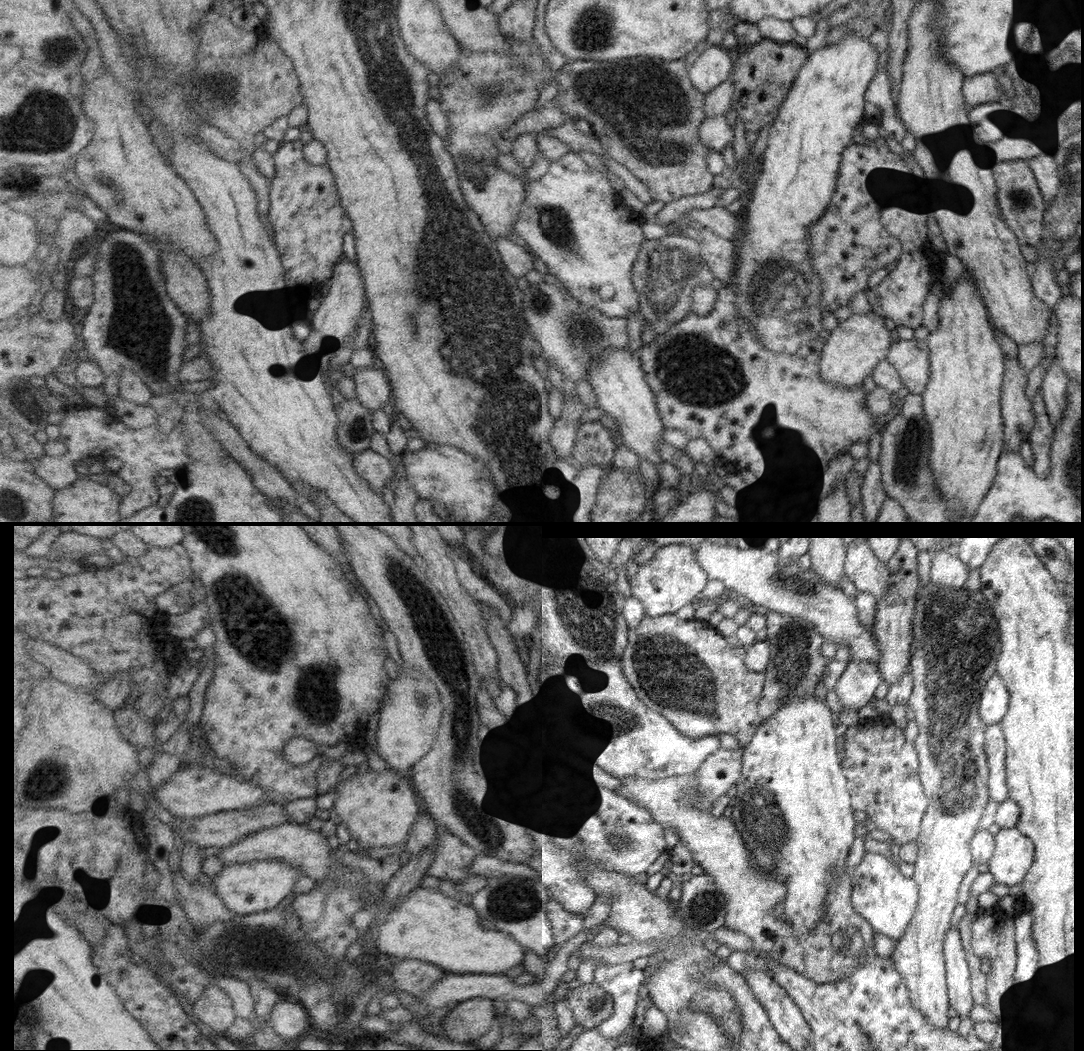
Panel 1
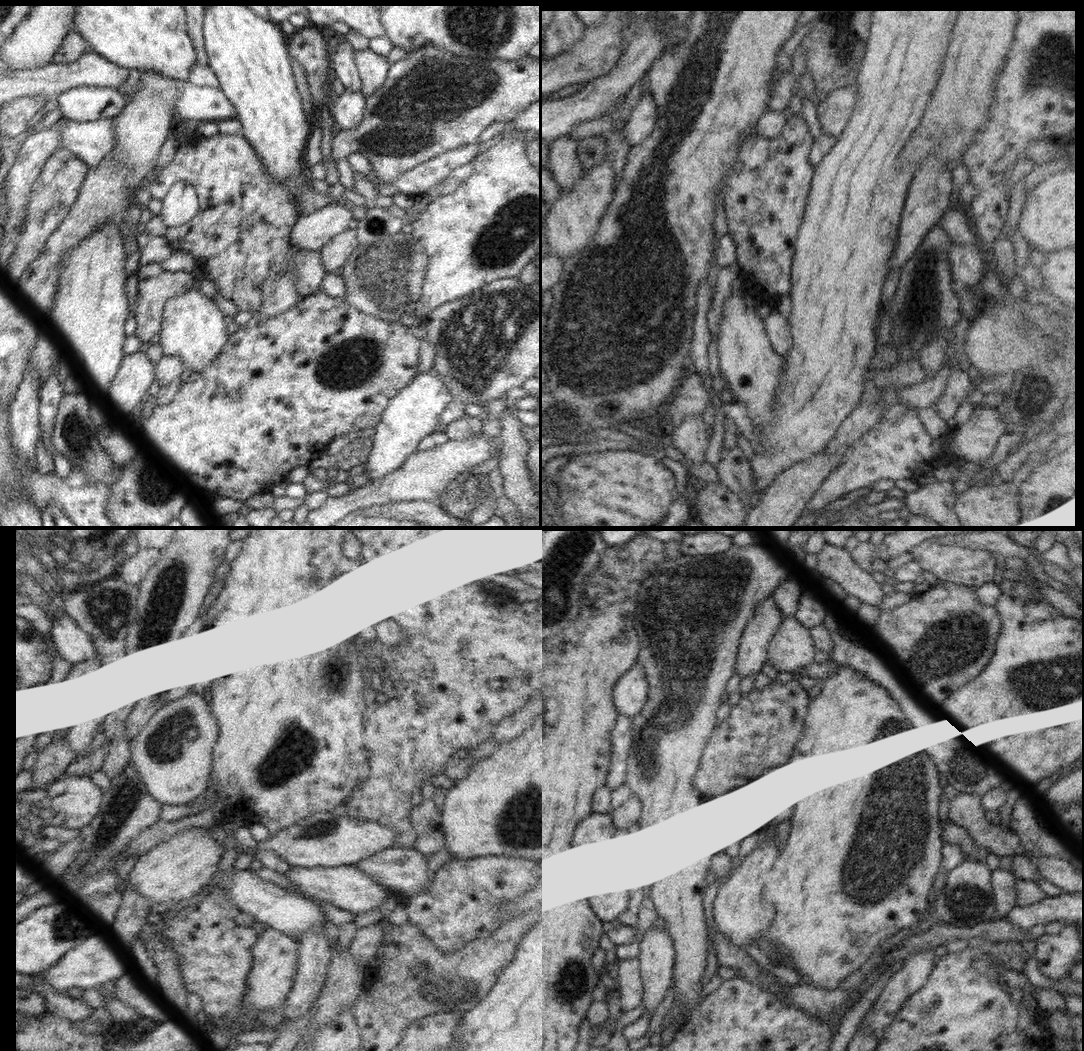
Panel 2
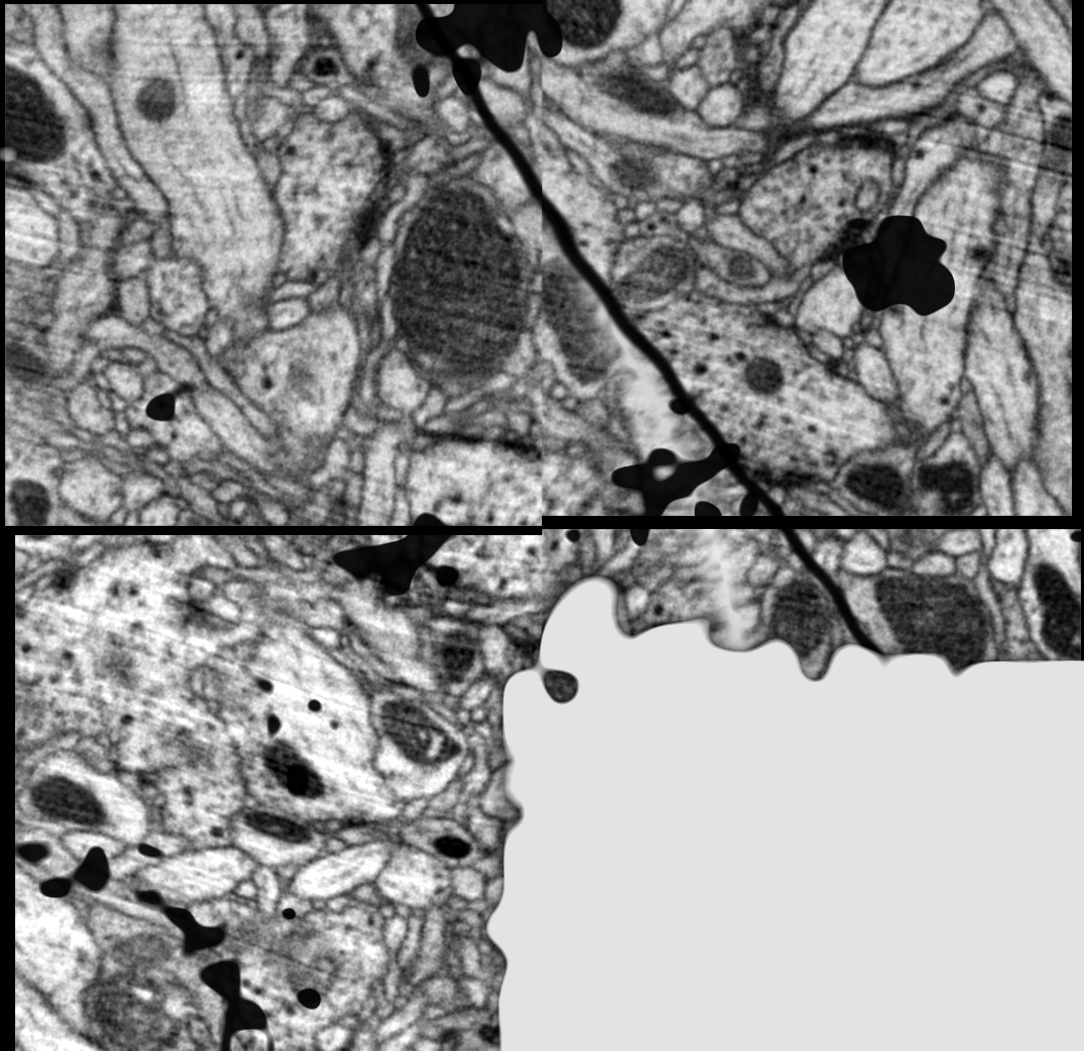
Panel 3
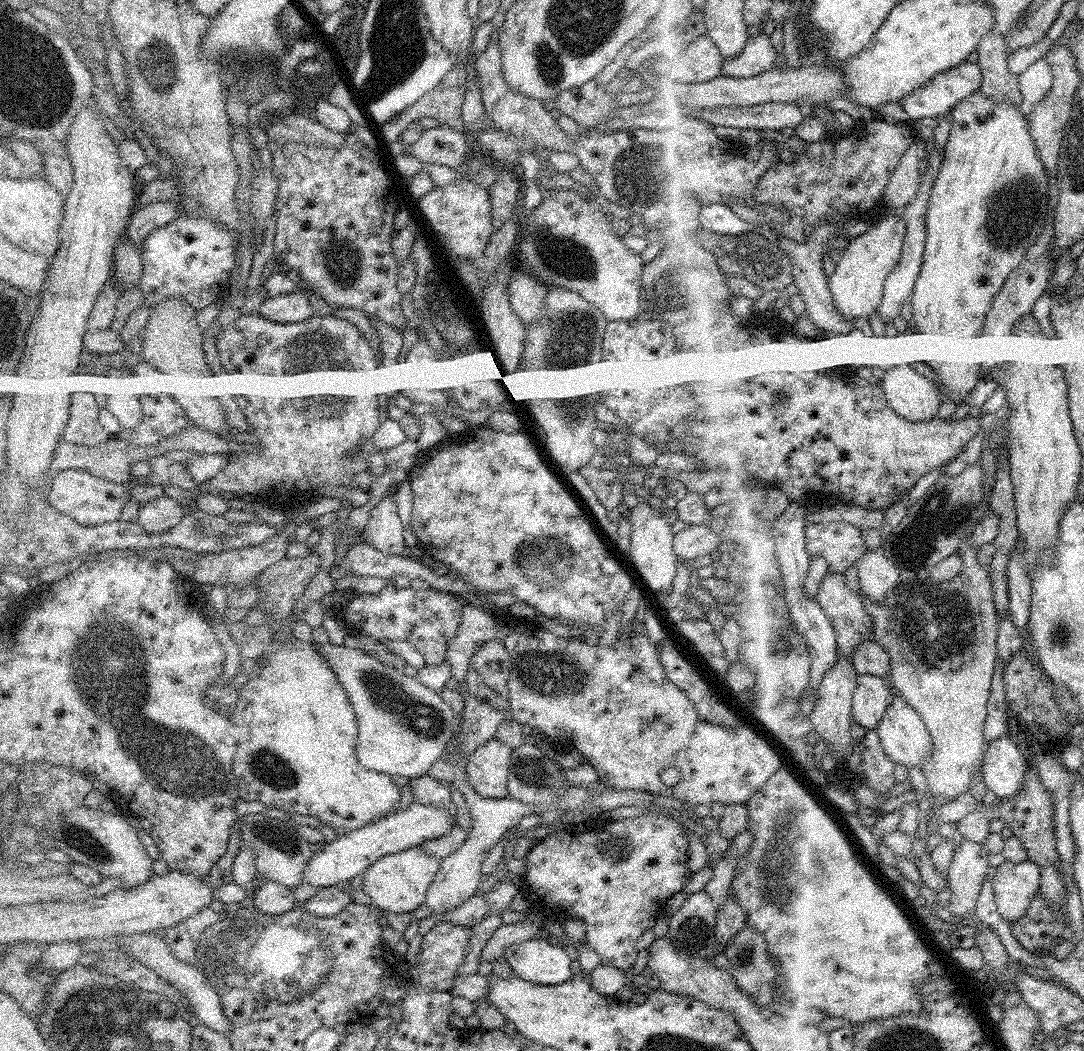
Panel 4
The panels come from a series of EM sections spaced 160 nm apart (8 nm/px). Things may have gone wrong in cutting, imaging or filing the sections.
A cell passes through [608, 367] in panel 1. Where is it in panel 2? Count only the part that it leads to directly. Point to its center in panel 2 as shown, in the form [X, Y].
[409, 416]

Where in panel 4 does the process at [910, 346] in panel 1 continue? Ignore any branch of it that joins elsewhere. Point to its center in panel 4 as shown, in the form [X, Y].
[909, 395]

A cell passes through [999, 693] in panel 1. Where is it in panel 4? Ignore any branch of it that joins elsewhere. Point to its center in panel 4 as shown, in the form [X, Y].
[1004, 764]

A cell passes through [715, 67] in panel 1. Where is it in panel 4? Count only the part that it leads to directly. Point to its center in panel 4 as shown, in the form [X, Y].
[700, 62]

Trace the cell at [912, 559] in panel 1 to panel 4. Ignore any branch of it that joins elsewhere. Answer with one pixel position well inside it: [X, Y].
[904, 738]

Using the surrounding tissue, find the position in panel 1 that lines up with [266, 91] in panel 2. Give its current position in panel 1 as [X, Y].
[817, 102]

